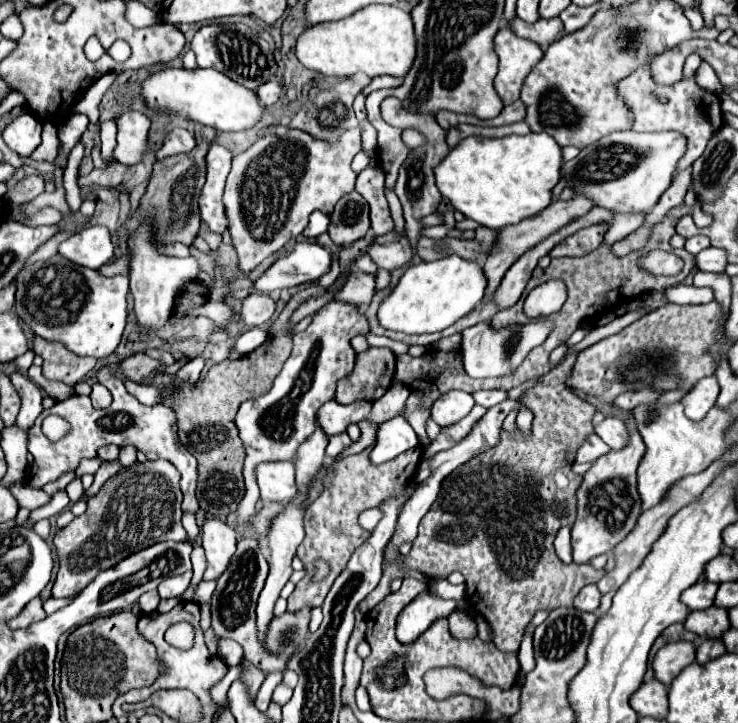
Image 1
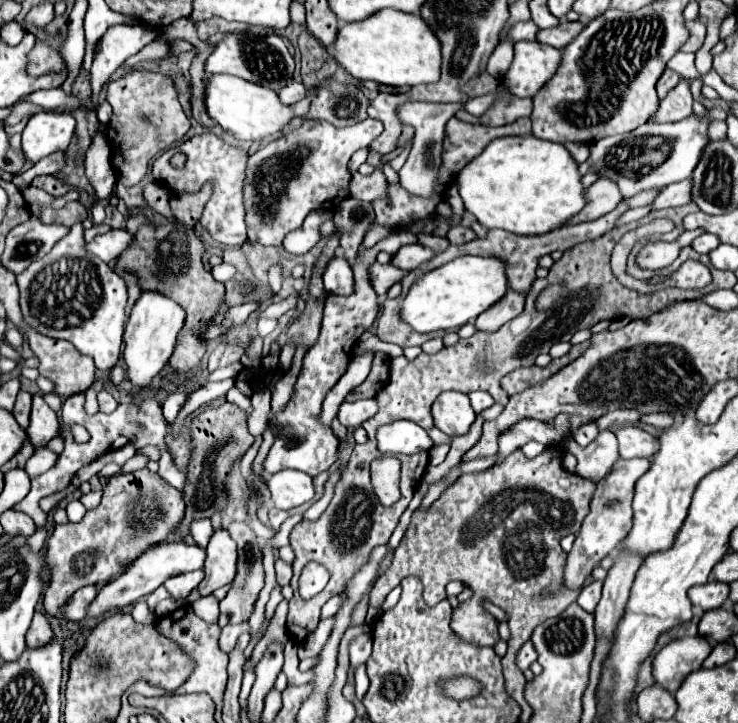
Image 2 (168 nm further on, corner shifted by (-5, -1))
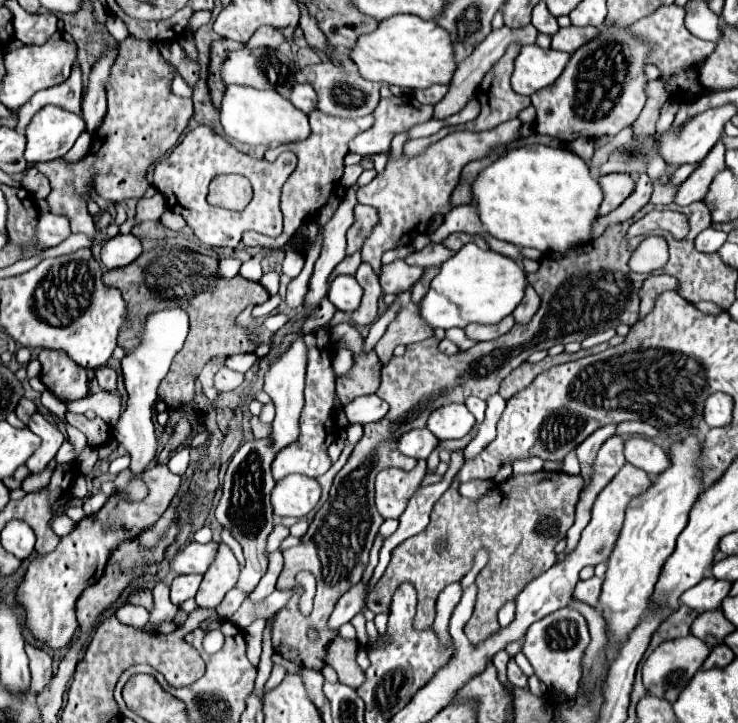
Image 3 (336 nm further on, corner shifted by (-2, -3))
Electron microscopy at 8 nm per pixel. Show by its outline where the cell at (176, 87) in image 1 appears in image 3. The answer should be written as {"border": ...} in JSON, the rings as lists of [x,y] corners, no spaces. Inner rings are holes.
{"border":[[[227,85],[221,103],[221,125],[227,137],[247,145],[283,145],[291,141],[303,141],[311,133],[307,115],[289,99],[281,97],[277,91],[259,91],[241,85]]]}

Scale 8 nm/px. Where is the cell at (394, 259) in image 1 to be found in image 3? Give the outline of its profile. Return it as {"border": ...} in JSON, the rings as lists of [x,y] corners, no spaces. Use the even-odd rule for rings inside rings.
{"border":[[[429,243],[421,251],[415,251],[413,255],[409,255],[405,261],[409,265],[419,265],[419,267],[439,267],[451,255],[453,255],[453,251],[443,247],[443,243]]]}

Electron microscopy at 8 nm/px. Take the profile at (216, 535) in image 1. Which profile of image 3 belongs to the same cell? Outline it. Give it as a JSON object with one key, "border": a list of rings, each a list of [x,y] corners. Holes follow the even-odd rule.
{"border":[[[221,543],[217,557],[213,565],[207,569],[201,587],[195,595],[197,605],[205,609],[215,609],[223,601],[227,591],[235,587],[237,577],[239,577],[239,563],[231,553],[231,549],[227,549],[227,545]]]}

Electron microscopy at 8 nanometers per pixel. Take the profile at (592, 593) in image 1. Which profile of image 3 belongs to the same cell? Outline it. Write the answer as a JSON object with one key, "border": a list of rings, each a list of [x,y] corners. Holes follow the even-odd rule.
{"border":[[[591,577],[587,581],[579,581],[577,587],[575,587],[573,597],[583,601],[583,603],[587,603],[587,605],[591,605],[591,607],[597,607],[597,599],[601,595],[601,583],[603,583],[603,579],[599,579],[599,577]]]}

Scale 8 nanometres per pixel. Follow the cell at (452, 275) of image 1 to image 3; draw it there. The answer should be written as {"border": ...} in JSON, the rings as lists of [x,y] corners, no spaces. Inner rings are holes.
{"border":[[[467,243],[443,263],[437,277],[431,281],[429,293],[421,301],[419,313],[429,327],[441,329],[465,329],[471,323],[495,325],[515,311],[525,295],[525,287],[525,271],[513,259],[495,251],[483,251],[475,243]]]}

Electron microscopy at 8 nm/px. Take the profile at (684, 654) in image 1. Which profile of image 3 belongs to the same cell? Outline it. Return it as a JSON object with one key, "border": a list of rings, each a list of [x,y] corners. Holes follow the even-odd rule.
{"border":[[[687,635],[687,637],[681,637],[681,639],[673,639],[673,641],[667,641],[667,643],[661,643],[645,661],[643,665],[643,683],[645,683],[645,689],[659,697],[659,699],[665,699],[669,703],[675,703],[679,693],[687,687],[687,683],[691,681],[691,677],[699,671],[699,667],[703,665],[703,661],[707,659],[709,655],[709,647],[695,639],[693,635]]]}

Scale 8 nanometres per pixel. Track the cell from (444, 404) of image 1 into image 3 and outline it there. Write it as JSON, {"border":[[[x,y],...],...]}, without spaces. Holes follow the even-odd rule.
{"border":[[[451,403],[435,409],[427,419],[427,429],[441,441],[445,439],[463,439],[471,427],[475,425],[475,417],[463,403]]]}

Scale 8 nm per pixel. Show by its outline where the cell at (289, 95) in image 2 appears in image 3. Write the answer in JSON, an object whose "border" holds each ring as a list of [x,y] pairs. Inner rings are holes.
{"border":[[[295,85],[293,87],[293,91],[291,91],[291,95],[289,95],[289,101],[297,107],[297,109],[301,109],[303,113],[311,113],[315,107],[317,107],[317,93],[315,93],[315,89],[311,87],[311,85]]]}

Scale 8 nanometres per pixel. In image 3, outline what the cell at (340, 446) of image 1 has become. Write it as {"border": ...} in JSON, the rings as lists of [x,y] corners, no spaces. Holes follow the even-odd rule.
{"border":[[[337,349],[337,351],[335,351],[335,355],[333,355],[333,359],[331,359],[331,365],[333,365],[337,377],[345,375],[345,373],[351,369],[351,355],[349,355],[349,353],[351,353],[351,351],[345,351],[345,349]]]}

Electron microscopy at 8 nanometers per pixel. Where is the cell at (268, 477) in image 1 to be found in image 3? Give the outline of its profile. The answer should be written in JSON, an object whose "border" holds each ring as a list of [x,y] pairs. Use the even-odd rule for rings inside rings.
{"border":[[[287,475],[285,479],[277,481],[271,503],[275,515],[279,517],[305,517],[319,501],[321,485],[317,479],[305,475]]]}

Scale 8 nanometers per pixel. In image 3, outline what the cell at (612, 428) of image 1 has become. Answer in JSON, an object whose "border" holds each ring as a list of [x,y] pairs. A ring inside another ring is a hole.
{"border":[[[631,437],[625,441],[625,459],[631,465],[647,471],[647,475],[653,481],[671,463],[667,459],[667,451],[661,449],[659,445],[655,445],[651,439],[645,439],[645,437]]]}

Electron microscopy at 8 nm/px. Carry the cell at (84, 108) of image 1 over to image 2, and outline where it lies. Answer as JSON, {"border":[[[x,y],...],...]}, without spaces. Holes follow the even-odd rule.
{"border":[[[40,111],[32,115],[26,129],[22,131],[24,155],[36,163],[54,151],[64,151],[72,141],[74,127],[76,119],[72,111],[64,111],[60,115]]]}

